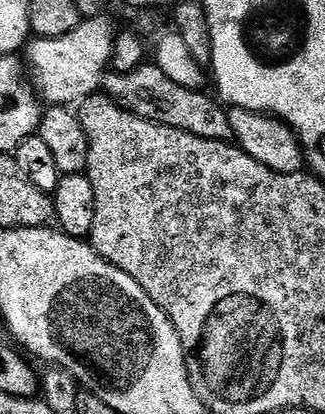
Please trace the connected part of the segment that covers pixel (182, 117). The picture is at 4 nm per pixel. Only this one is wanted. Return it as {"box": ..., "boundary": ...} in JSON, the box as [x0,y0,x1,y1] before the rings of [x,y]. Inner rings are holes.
{"box":[104,64,233,142],"boundary":[[[144,64],[127,74],[107,73],[104,78],[104,92],[117,106],[124,107],[136,116],[147,118],[150,122],[171,126],[204,140],[224,142],[233,139],[230,115],[213,97],[210,99],[202,90],[189,90],[175,84],[169,76],[164,76],[157,64]]]}

